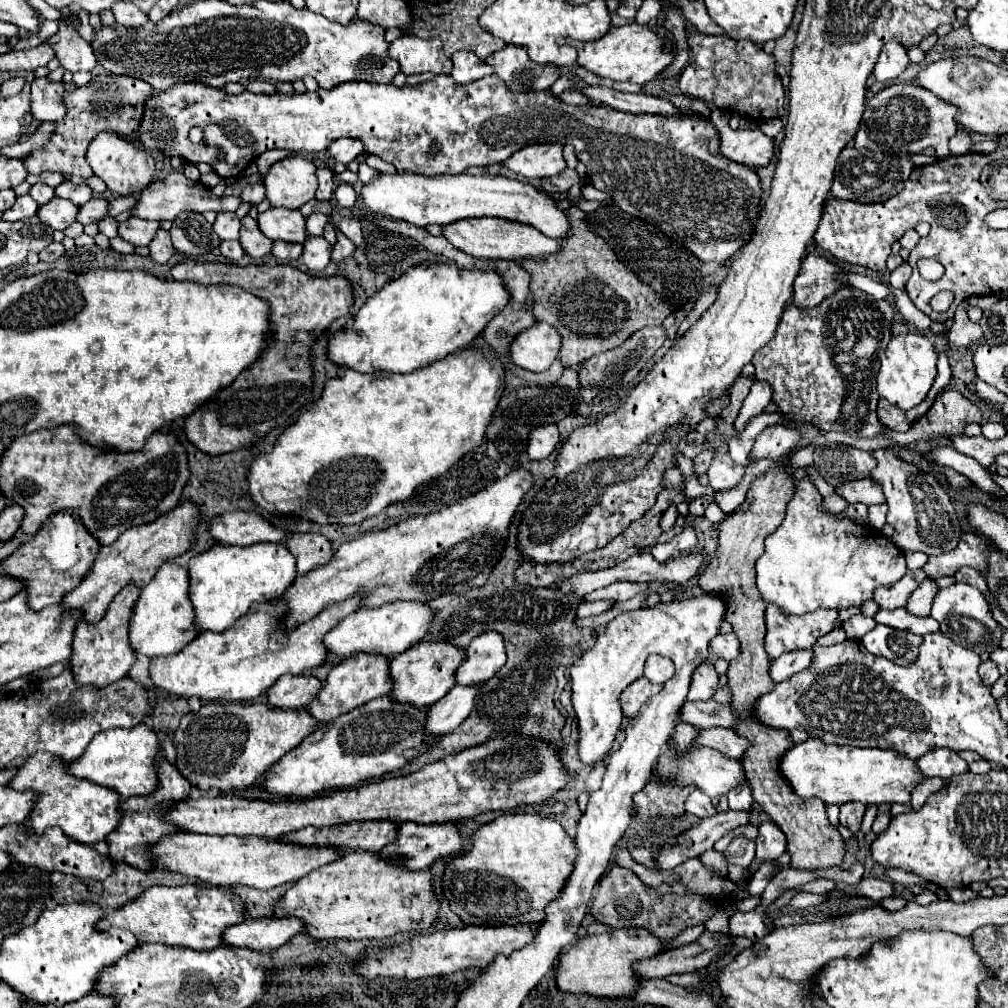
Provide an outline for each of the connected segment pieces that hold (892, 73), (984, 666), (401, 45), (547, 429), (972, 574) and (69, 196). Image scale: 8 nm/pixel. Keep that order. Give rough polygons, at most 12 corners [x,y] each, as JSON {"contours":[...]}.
{"contours":[[[900,44],[882,48],[874,82],[898,78],[910,60]],[[992,660],[980,664],[984,686],[994,686],[1000,678]],[[406,34],[390,44],[404,74],[450,74],[442,42]],[[554,424],[538,426],[528,436],[528,456],[548,458],[560,434]],[[960,568],[956,582],[964,582],[986,592],[986,578],[978,570]],[[64,180],[54,188],[58,198],[76,206],[92,198],[84,182]]]}

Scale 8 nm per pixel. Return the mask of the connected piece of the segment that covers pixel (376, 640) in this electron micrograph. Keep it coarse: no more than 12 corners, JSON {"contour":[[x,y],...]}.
{"contour":[[396,600],[360,608],[326,636],[328,652],[396,656],[420,644],[436,610]]}

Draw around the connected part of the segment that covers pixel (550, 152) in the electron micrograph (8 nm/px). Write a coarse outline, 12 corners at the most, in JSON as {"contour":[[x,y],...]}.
{"contour":[[534,144],[514,152],[506,168],[536,180],[562,174],[560,144]]}

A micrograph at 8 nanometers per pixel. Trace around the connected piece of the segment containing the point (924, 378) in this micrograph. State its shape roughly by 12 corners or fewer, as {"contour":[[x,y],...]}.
{"contour":[[896,336],[880,356],[878,394],[918,406],[936,378],[926,336]]}

